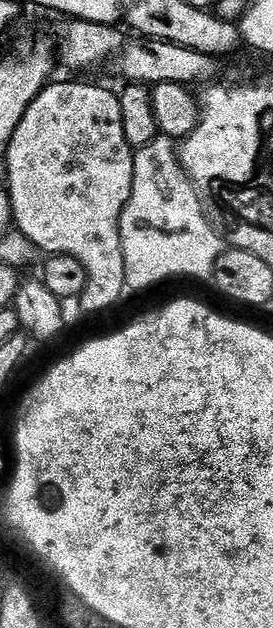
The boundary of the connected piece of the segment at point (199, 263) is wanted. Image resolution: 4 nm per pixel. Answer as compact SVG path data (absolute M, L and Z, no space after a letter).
M157 136L135 155L132 195L120 221L127 285L144 290L167 278L207 279L220 255L222 235L208 221L192 180L180 165L177 143Z

